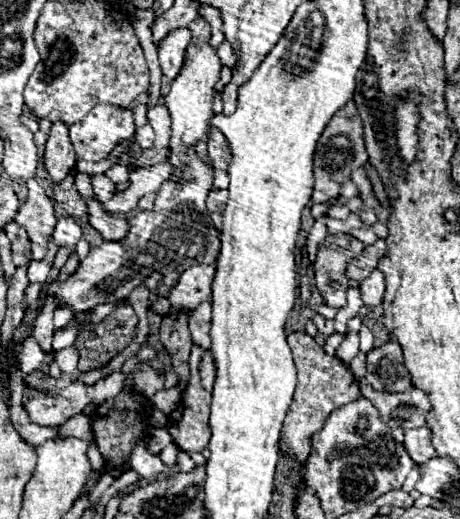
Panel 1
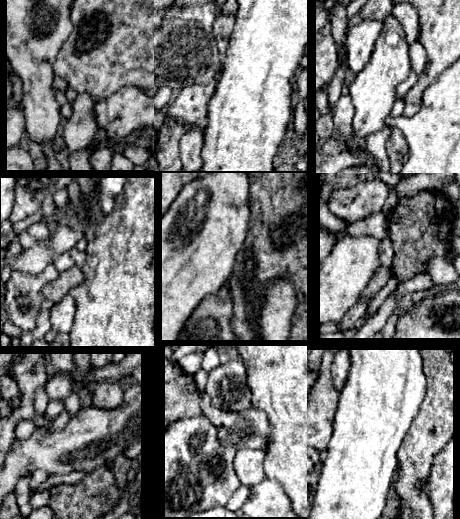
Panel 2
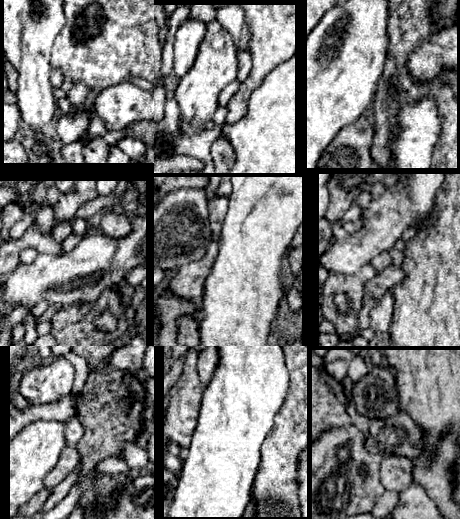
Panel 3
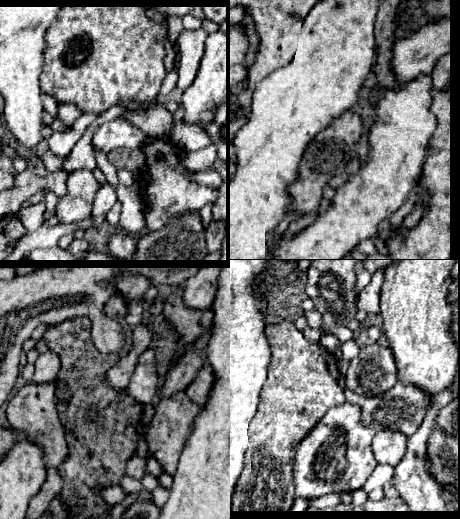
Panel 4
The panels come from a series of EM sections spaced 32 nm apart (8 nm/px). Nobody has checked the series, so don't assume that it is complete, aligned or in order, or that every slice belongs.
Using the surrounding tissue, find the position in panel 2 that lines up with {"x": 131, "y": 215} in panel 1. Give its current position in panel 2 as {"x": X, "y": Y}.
{"x": 125, "y": 383}

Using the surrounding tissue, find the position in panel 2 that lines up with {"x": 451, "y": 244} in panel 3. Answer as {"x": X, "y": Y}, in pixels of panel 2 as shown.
{"x": 134, "y": 247}

